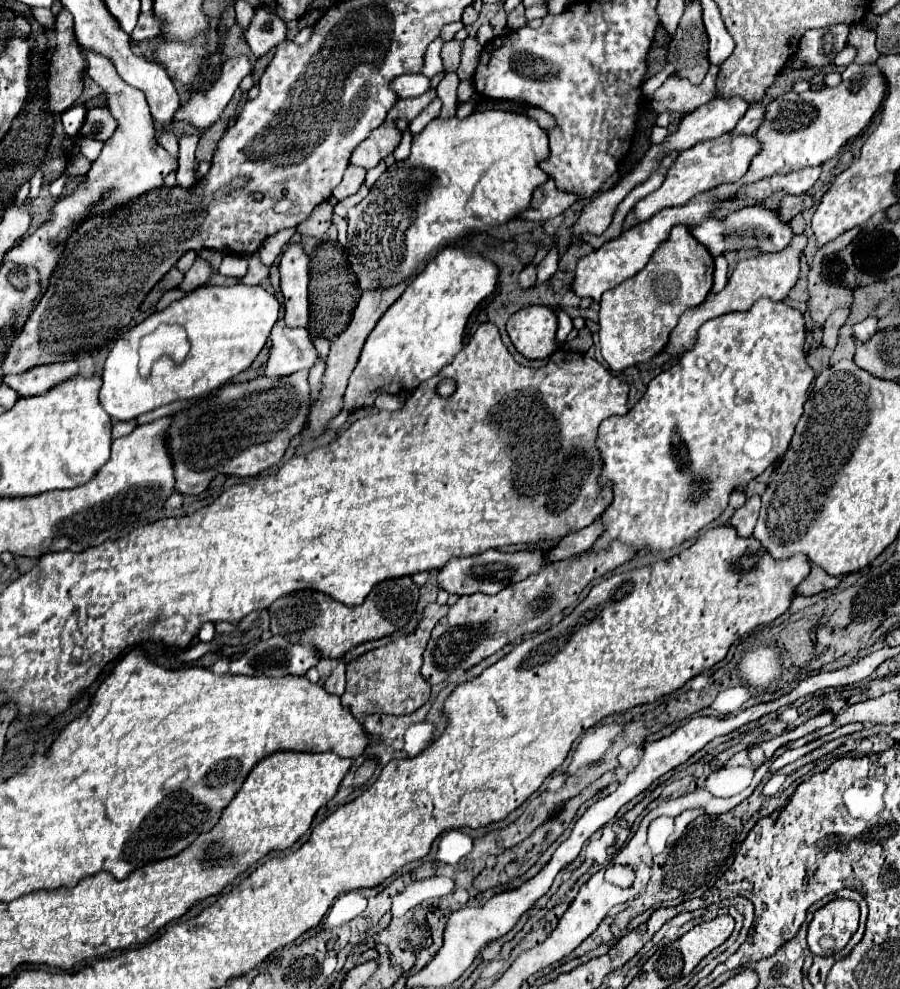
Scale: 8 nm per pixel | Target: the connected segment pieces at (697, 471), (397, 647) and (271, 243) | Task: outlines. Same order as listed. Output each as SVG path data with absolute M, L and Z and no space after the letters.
M760 299L756 301L748 311L744 313L726 313L722 317L716 317L708 323L704 323L698 331L698 341L694 345L694 349L686 351L678 365L674 365L670 371L660 373L658 377L654 377L648 385L648 391L644 393L644 397L640 399L638 405L634 405L624 417L610 417L600 425L598 431L598 449L602 453L604 459L604 467L602 467L602 481L610 481L614 487L614 501L612 505L604 511L604 515L600 517L604 523L604 535L594 543L594 549L604 549L610 545L610 541L620 539L624 543L634 545L638 551L650 549L650 551L668 551L684 541L688 541L694 533L698 533L702 527L706 527L708 523L712 523L714 519L718 519L722 515L722 511L728 505L728 497L730 493L738 487L738 485L746 485L748 481L752 481L754 477L762 475L764 469L774 463L782 453L786 453L794 429L798 425L798 419L804 413L804 403L808 401L810 395L810 383L814 379L814 371L812 367L808 367L806 363L806 355L802 351L804 345L804 315L784 303L784 301L770 301L770 299Z
M440 603L426 605L422 619L412 633L398 637L384 647L368 651L346 665L346 693L342 695L342 705L350 709L350 713L358 721L374 713L408 715L420 709L430 699L430 685L420 675L422 653L430 639L430 631L446 615L446 611L448 605L440 605Z
M280 229L278 233L270 235L262 243L262 247L260 247L260 259L262 259L262 263L270 267L274 263L274 259L284 251L284 247L288 245L288 241L290 241L290 237L294 233L296 233L296 229Z

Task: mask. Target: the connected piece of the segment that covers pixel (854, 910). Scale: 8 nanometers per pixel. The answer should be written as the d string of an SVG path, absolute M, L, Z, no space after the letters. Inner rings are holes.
M832 899L824 907L820 907L814 913L814 919L808 925L808 945L814 955L834 955L846 947L850 937L858 929L858 919L860 919L860 909L856 901L852 899ZM826 941L832 941L832 945L826 945Z

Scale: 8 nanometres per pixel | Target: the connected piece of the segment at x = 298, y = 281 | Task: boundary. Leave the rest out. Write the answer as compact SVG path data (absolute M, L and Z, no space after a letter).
M288 245L280 261L280 289L286 297L286 325L308 327L310 305L308 284L310 257L302 245Z

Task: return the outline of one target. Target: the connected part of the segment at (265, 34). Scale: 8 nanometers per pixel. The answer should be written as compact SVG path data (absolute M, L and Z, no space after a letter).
M256 9L256 15L244 37L252 53L256 57L262 57L286 39L286 23L282 19L276 19L274 15L264 13L264 9Z

